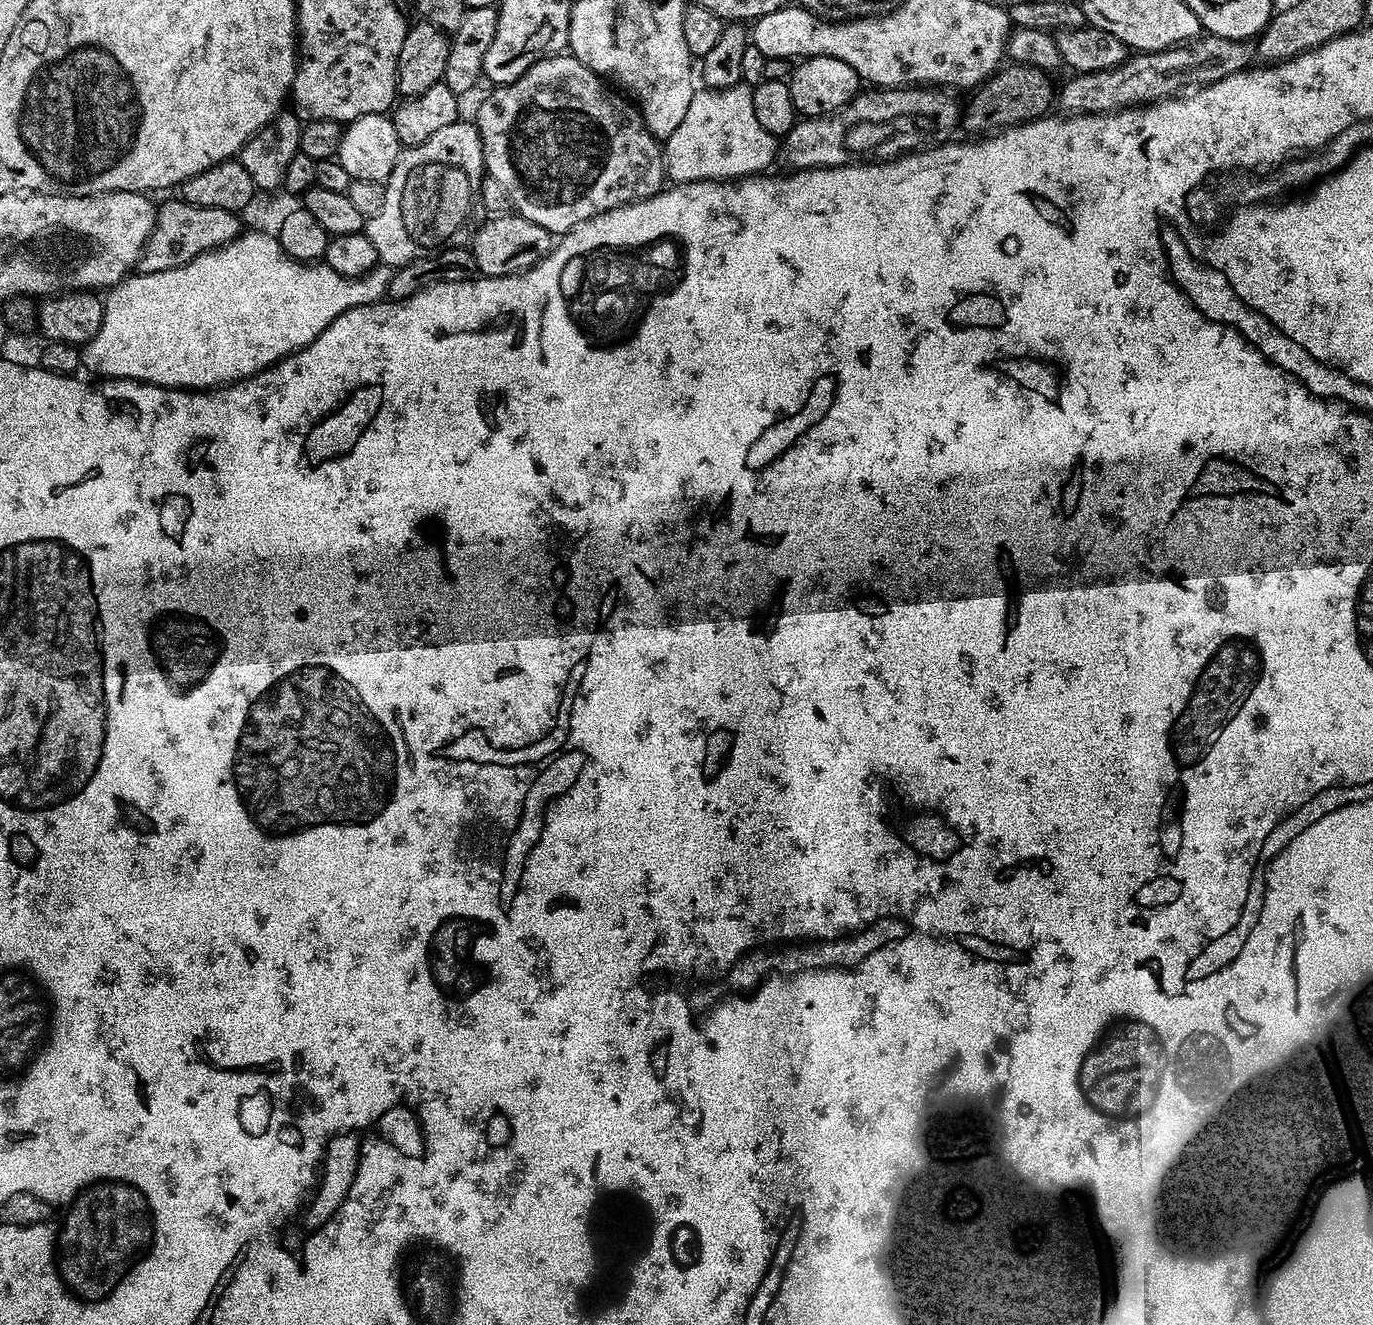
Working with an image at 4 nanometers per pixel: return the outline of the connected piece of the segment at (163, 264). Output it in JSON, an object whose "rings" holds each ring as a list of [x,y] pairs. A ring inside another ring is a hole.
{"rings":[[[183,198],[175,199],[166,201],[164,205],[161,203],[156,209],[156,224],[140,252],[138,268],[141,273],[161,272],[182,266],[204,252],[230,243],[242,231],[241,217],[237,213],[210,206],[194,206]]]}

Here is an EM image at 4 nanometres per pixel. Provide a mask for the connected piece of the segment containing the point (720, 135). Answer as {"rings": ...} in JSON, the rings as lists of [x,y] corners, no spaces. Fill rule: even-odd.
{"rings":[[[746,83],[735,84],[729,88],[710,88],[692,93],[690,108],[682,118],[678,130],[663,141],[664,170],[672,184],[690,184],[703,180],[739,180],[769,171],[772,163],[778,160],[778,137],[770,134],[758,123],[754,114],[752,88]]]}

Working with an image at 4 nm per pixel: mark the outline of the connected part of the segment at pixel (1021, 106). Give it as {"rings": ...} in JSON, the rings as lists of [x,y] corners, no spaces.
{"rings":[[[1009,63],[1001,67],[971,93],[972,101],[963,105],[962,128],[968,134],[995,134],[1015,124],[1024,124],[1028,120],[1039,120],[1049,115],[1051,108],[1048,107],[1054,104],[1052,80],[1049,73],[1025,64]]]}

